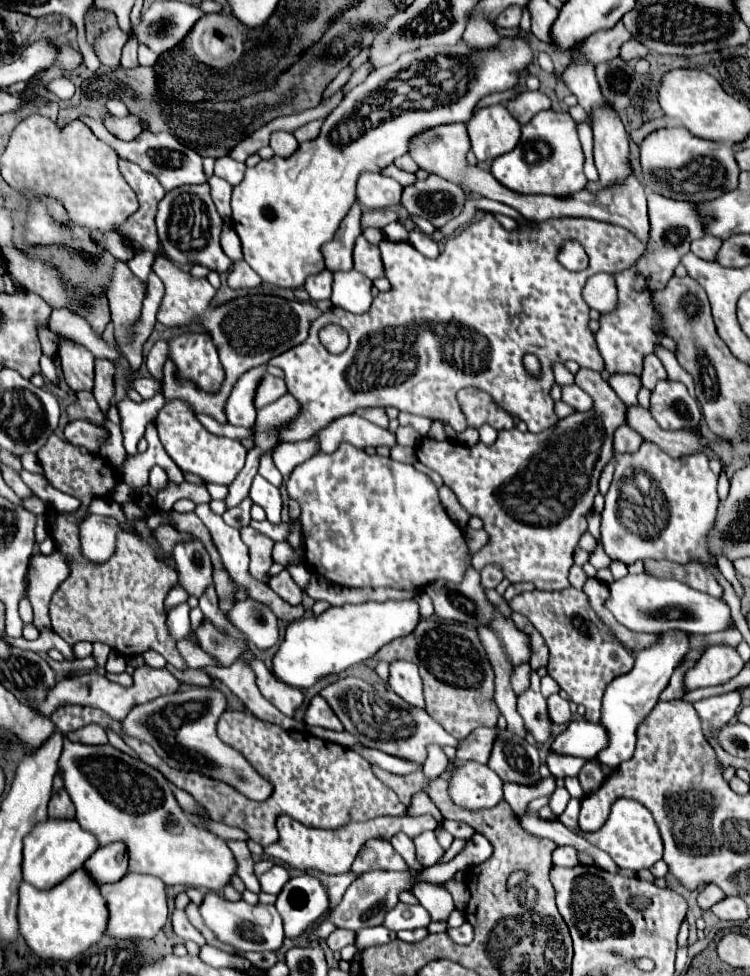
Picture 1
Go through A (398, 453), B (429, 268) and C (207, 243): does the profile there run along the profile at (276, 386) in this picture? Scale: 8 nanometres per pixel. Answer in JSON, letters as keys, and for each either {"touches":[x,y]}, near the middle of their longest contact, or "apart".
{"A":"apart","B":{"touches":[285,385]},"C":"apart"}

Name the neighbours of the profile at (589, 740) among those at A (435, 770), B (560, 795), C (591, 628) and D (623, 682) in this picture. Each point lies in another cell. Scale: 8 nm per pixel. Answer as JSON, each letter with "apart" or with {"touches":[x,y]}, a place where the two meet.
{"A":"apart","B":"apart","C":{"touches":[591,722]},"D":{"touches":[607,739]}}

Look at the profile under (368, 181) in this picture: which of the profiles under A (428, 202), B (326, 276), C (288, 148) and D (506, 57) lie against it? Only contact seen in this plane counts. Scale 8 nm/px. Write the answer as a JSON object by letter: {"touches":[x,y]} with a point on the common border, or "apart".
{"A":{"touches":[401,195]},"B":"apart","C":"apart","D":{"touches":[358,177]}}

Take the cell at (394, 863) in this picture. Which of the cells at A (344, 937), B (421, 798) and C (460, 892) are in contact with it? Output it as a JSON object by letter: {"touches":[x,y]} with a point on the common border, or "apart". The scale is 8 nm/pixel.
{"A":"apart","B":"apart","C":"apart"}

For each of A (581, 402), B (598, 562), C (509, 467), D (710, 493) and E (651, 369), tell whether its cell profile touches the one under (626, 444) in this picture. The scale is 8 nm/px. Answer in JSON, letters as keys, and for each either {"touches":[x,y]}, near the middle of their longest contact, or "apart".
{"A":"apart","B":"apart","C":{"touches":[613,436]},"D":{"touches":[631,452]},"E":"apart"}

